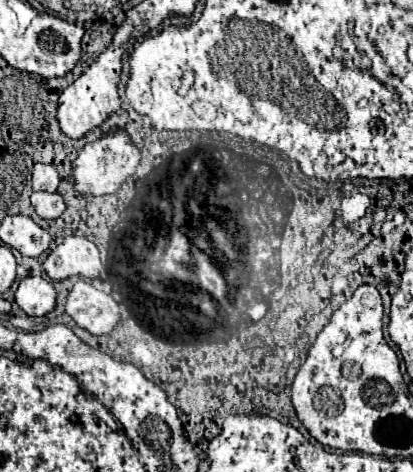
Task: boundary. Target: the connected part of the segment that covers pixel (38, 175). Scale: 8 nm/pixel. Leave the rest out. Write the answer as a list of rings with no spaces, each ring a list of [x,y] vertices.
[[[35,163],[33,175],[31,175],[31,183],[33,183],[33,191],[55,193],[57,185],[59,185],[59,175],[57,175],[57,171],[51,165]]]

